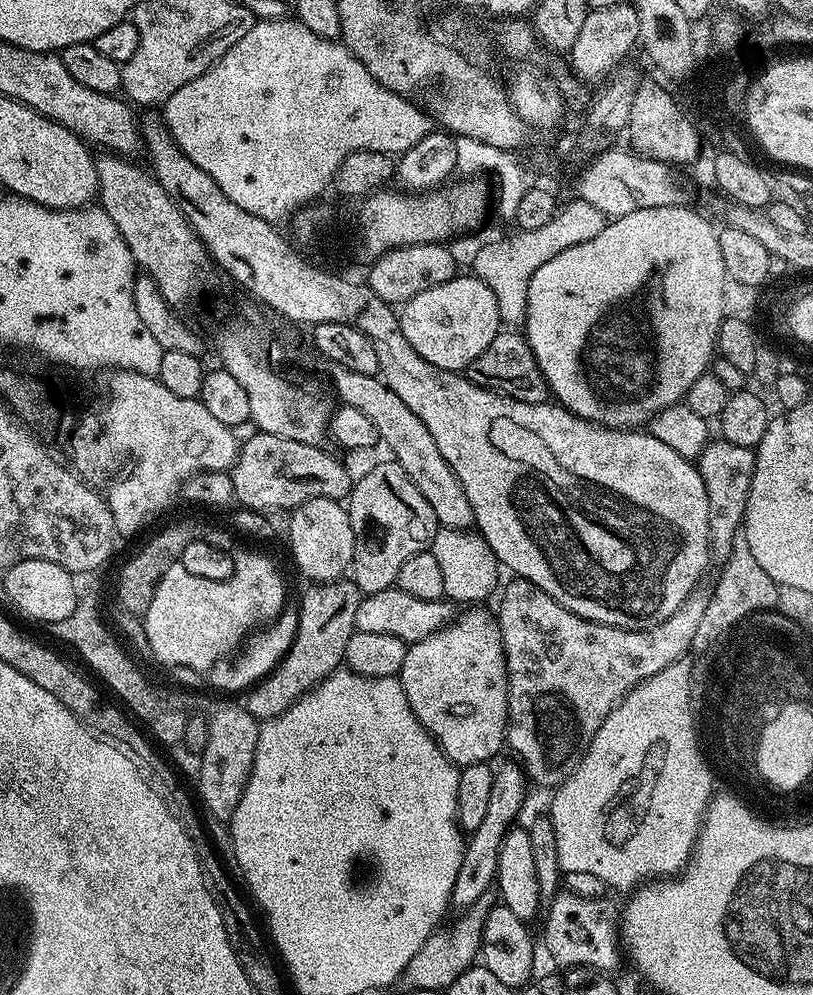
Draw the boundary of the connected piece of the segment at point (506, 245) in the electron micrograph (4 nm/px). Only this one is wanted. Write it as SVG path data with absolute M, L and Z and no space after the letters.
M572 198L568 205L561 207L544 226L532 231L513 231L514 234L496 240L489 239L476 255L471 271L480 281L493 291L498 301L501 321L508 326L523 325L526 312L526 294L529 292L530 278L538 267L550 261L562 250L570 250L570 246L578 246L582 242L590 242L594 234L604 229L605 216L590 202Z

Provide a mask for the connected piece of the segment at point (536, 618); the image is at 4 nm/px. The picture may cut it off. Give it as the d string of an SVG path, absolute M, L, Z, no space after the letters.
M512 578L503 585L504 597L500 600L498 623L506 666L508 667L508 731L506 744L524 769L525 776L533 785L541 784L544 788L555 790L567 782L584 751L594 742L594 734L598 734L598 726L606 722L606 718L616 705L641 684L646 678L654 678L658 670L666 670L674 662L685 659L689 655L694 634L701 624L703 611L708 604L707 599L689 598L685 604L666 622L641 632L631 632L625 628L606 626L598 622L590 622L578 614L563 608L546 590L538 590L534 582Z

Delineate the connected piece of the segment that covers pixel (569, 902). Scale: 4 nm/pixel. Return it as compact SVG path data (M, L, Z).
M567 890L549 901L544 918L544 946L549 956L563 969L587 967L606 974L615 973L620 955L618 931L620 910L611 897L586 898Z

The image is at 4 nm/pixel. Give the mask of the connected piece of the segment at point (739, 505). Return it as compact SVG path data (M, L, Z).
M709 439L707 446L700 451L698 467L708 495L712 555L717 561L723 562L728 559L734 534L742 528L744 523L744 511L750 494L750 482L755 465L756 453L753 449L734 446L726 439Z

